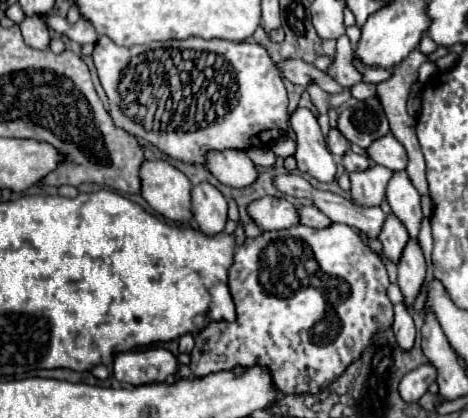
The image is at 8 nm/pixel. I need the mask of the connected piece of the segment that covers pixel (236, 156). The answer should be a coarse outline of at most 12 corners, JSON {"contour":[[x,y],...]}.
{"contour":[[206,152],[204,166],[222,184],[250,186],[258,176],[244,152]]}

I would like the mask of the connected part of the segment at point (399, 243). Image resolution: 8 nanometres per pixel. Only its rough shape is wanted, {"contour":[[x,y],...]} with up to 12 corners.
{"contour":[[388,214],[378,238],[386,258],[398,262],[410,236],[394,214]]}

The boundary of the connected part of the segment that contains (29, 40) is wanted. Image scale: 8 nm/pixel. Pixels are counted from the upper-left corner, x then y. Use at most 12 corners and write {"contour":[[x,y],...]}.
{"contour":[[42,14],[24,16],[24,42],[36,50],[50,44]]}

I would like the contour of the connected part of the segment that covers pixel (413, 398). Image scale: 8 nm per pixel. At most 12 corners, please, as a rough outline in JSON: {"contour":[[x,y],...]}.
{"contour":[[432,364],[408,372],[400,382],[400,396],[418,402],[438,372]]}

